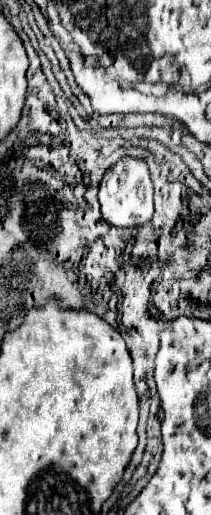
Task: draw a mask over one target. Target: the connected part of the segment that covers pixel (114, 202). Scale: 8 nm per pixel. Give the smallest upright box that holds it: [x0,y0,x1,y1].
[98,157,154,227]

